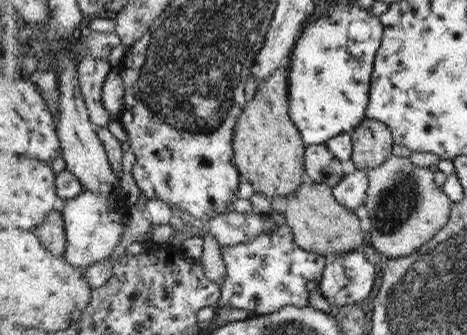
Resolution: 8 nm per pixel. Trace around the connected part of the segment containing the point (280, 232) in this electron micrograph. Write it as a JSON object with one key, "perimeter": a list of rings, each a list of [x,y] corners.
{"perimeter":[[[272,222],[271,229],[269,229],[267,233],[261,233],[261,235],[257,235],[257,237],[255,237],[252,242],[244,242],[243,244],[237,244],[235,246],[224,246],[223,256],[225,257],[225,260],[228,264],[228,279],[227,282],[223,284],[222,297],[218,304],[215,306],[215,317],[213,317],[213,319],[216,319],[222,313],[222,310],[225,307],[240,308],[243,310],[250,310],[251,312],[255,310],[257,315],[262,315],[279,311],[283,307],[287,307],[289,305],[300,306],[301,308],[310,306],[307,302],[307,300],[309,300],[309,290],[307,290],[307,282],[309,282],[309,280],[315,280],[315,282],[318,283],[321,280],[323,269],[326,267],[328,260],[331,258],[331,256],[321,255],[320,253],[311,252],[309,250],[301,248],[300,245],[298,245],[295,241],[295,236],[293,236],[292,229],[289,228],[286,223],[276,224],[276,222]]]}

